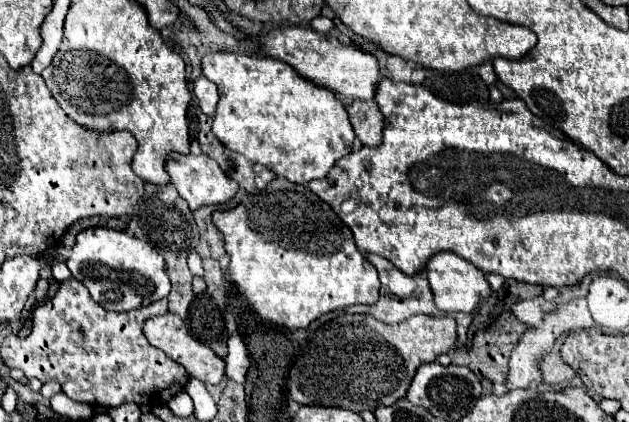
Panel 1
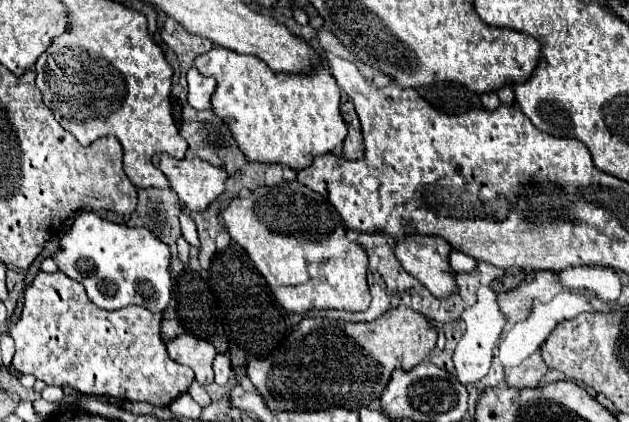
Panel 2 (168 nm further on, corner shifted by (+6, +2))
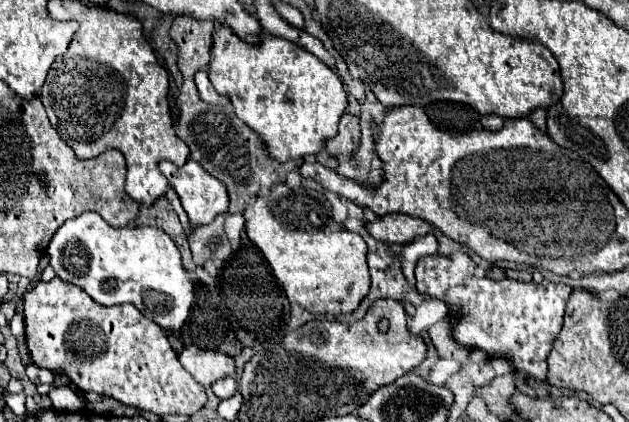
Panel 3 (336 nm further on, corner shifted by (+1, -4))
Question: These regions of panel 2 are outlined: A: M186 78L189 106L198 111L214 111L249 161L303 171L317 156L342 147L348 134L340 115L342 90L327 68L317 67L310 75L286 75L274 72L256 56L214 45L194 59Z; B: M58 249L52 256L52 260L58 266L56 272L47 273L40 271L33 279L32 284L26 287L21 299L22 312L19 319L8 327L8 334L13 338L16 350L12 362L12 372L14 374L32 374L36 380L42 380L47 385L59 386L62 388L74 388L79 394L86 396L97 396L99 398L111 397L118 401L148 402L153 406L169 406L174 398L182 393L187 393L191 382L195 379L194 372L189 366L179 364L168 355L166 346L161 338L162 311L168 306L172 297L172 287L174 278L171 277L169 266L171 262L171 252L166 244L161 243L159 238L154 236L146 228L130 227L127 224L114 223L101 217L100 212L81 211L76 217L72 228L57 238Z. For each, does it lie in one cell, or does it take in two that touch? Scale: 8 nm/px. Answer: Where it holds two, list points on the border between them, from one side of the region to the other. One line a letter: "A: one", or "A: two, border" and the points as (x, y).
A: two, border (193, 67), (203, 75), (210, 76), (215, 80), (216, 86), (210, 97), (211, 108)
B: two, border (59, 269), (77, 281), (85, 294), (103, 309), (112, 310), (135, 304), (161, 313)

